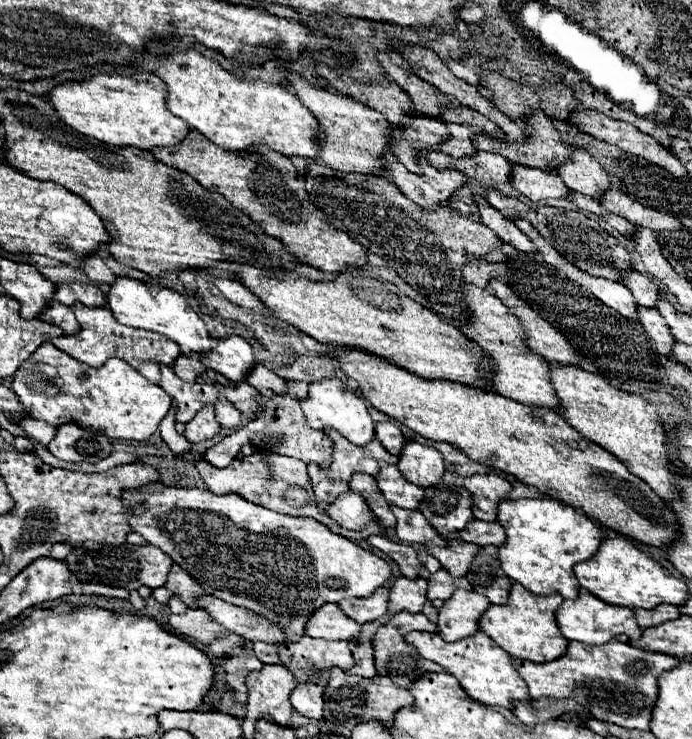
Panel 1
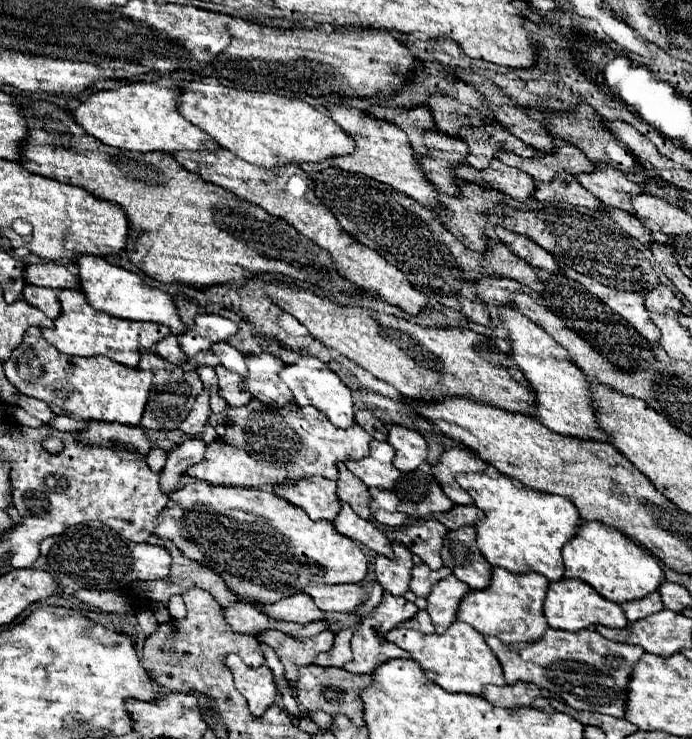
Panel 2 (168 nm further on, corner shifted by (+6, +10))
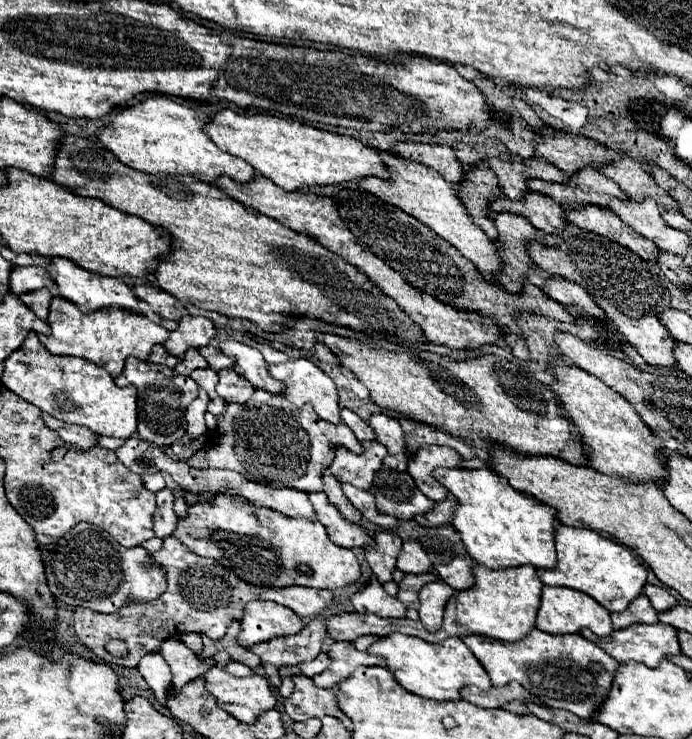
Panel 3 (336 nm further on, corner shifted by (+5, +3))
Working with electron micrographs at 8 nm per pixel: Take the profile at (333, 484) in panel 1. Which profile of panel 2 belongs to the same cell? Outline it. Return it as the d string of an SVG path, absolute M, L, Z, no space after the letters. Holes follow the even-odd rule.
M251 399L245 407L229 407L223 421L227 433L225 437L211 445L207 445L205 459L191 465L191 477L213 483L213 485L237 485L237 487L273 487L279 483L297 483L301 479L309 479L313 475L321 475L325 479L337 479L337 461L355 459L369 455L369 443L373 437L361 427L351 425L349 429L337 429L331 425L331 421L315 407L297 407L295 403L277 407L277 405L265 405L257 399Z

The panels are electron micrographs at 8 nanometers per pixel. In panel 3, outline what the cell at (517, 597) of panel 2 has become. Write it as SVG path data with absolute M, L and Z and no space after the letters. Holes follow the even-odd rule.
M524 564L522 568L472 568L474 584L468 590L454 592L444 608L442 630L446 636L468 636L478 634L494 640L516 642L524 638L536 622L536 610L540 606L542 582L536 576L536 568Z

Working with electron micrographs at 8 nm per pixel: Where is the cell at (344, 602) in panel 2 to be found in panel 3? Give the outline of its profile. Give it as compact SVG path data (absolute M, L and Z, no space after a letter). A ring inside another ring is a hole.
M174 536L164 538L162 548L150 554L150 560L152 564L162 566L166 572L168 588L158 600L146 602L146 604L126 604L116 614L98 614L80 606L74 610L74 632L78 640L106 664L136 668L142 656L150 652L160 652L164 640L184 632L206 634L212 640L220 640L226 634L228 624L232 620L240 620L244 606L252 600L270 600L270 602L282 604L294 610L294 614L298 614L300 618L320 616L320 612L324 612L332 600L330 590L316 590L306 586L258 588L254 584L246 584L244 580L234 576L234 572L230 572L228 568L222 568L216 560L202 558L190 552ZM112 638L120 638L128 644L130 652L126 658L114 658L104 650L104 644Z

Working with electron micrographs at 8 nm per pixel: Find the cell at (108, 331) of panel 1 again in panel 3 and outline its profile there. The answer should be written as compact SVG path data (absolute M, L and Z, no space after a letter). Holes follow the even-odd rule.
M62 296L52 298L48 324L52 328L50 336L38 334L40 342L44 344L44 348L48 352L84 358L92 364L98 364L106 372L110 372L110 376L116 376L124 370L124 362L128 356L136 356L140 360L146 360L152 352L152 346L164 344L166 336L168 336L166 328L148 320L144 314L122 312L122 308L118 308L114 304L110 308L102 308L96 312L84 314L78 310L76 304L68 302Z

